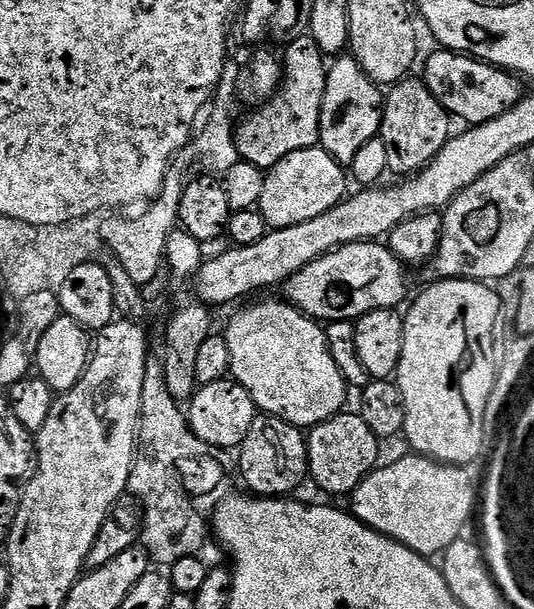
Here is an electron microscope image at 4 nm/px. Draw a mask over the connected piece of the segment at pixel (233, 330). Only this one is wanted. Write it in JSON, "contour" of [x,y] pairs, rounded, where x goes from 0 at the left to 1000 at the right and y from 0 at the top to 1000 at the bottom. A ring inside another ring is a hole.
{"contour":[[[504,491],[498,498],[468,496],[468,504],[453,517],[440,519],[429,539],[419,539],[425,573],[433,580],[429,606],[442,629],[463,639],[483,677],[522,685],[547,701],[577,704],[648,673],[650,631],[635,612],[635,599],[627,599],[627,586],[620,586],[609,537],[549,499],[519,491]]]}

